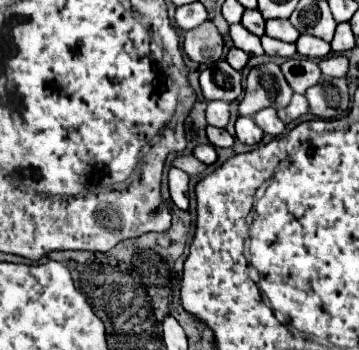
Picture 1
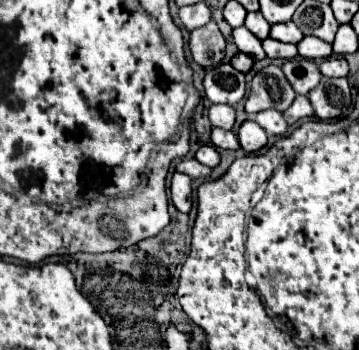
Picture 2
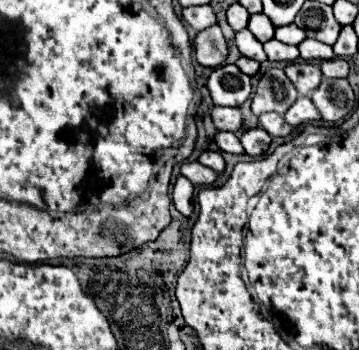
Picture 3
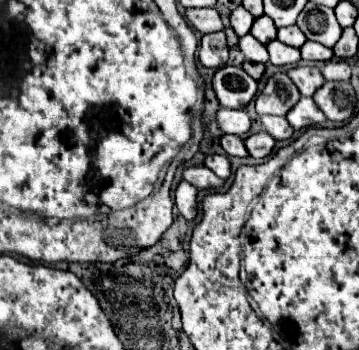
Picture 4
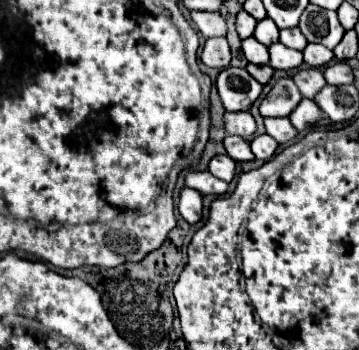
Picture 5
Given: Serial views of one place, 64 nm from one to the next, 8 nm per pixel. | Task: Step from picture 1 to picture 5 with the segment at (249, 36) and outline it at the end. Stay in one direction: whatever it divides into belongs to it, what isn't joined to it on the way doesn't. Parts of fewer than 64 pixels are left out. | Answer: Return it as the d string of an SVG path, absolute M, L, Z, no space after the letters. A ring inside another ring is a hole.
M256 38L242 40L242 52L248 58L248 62L252 62L252 64L258 64L258 66L268 64L268 48L262 46L260 42L256 42Z

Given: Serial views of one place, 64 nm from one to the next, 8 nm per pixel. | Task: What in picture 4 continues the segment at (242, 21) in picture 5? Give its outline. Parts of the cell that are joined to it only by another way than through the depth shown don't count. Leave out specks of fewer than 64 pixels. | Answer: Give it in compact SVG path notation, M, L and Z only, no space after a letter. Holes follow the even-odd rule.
M240 6L240 8L236 8L236 12L232 12L230 20L232 20L234 32L236 32L238 36L244 36L244 34L250 32L252 22L254 22L254 16L252 16L248 10L244 10L244 8Z

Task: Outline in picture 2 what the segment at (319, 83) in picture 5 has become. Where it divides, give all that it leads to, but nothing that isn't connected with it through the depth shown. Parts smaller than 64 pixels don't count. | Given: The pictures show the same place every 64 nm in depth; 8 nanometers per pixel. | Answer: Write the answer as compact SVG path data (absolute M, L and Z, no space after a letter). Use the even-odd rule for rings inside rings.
M294 58L284 62L282 66L288 82L292 84L292 88L296 90L296 94L308 94L312 88L318 86L322 74L318 70L318 66L312 60L306 58Z

